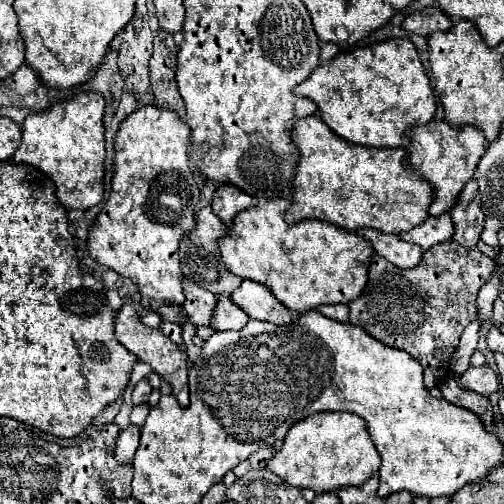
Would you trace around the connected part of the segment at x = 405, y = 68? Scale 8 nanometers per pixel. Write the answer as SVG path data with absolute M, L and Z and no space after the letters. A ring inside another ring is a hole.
M406 37L374 43L364 49L342 51L330 63L318 65L304 83L294 87L294 93L312 99L318 105L322 121L336 135L364 147L402 147L404 139L408 145L406 131L416 125L426 125L436 113L436 99L430 87L430 79L424 73L424 65L416 53L416 47Z

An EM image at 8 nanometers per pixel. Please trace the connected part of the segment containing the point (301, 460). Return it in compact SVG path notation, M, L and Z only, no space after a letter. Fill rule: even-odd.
M320 413L290 427L284 445L268 461L268 469L288 485L308 487L316 493L338 491L340 487L362 485L380 467L380 455L370 441L364 419L350 413Z

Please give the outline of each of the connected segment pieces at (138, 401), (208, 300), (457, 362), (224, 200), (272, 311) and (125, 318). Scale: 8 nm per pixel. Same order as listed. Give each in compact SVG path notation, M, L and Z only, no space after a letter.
M142 379L142 381L134 387L134 393L132 393L132 405L142 405L142 403L146 403L148 397L150 397L150 393L152 393L152 389L150 389L148 381Z
M184 279L182 281L182 289L186 295L184 301L184 311L188 315L188 319L198 327L198 325L208 325L208 319L212 317L212 307L216 303L216 295L198 287L194 281Z
M472 321L472 325L468 325L462 333L462 339L456 347L456 353L452 357L452 371L454 373L464 373L468 369L468 363L470 363L470 355L474 353L476 349L476 343L478 343L478 331L480 331L480 321Z
M220 185L214 193L214 201L212 201L212 211L216 217L220 217L220 221L224 225L230 225L232 219L254 205L254 199L250 195L246 195L244 191L240 191L236 185Z
M242 281L242 285L230 293L230 299L236 307L240 307L250 319L272 321L272 323L290 323L296 319L292 311L288 311L278 299L268 291L268 287L252 281Z
M124 301L120 313L116 315L116 321L114 321L114 335L118 333L118 341L138 357L138 361L142 363L148 363L152 367L152 371L156 371L160 375L162 381L166 381L170 387L172 387L172 393L176 395L180 407L188 407L190 403L190 395L188 395L188 367L186 367L186 353L180 351L180 347L176 343L172 343L170 339L164 339L164 335L160 335L160 329L150 329L146 325L142 325L138 313L134 311L132 307L132 301Z

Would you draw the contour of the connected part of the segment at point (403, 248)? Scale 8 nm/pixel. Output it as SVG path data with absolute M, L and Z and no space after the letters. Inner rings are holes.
M358 229L358 235L372 243L372 249L400 269L410 269L420 263L422 249L414 243L402 241L398 235L388 235L378 229Z

